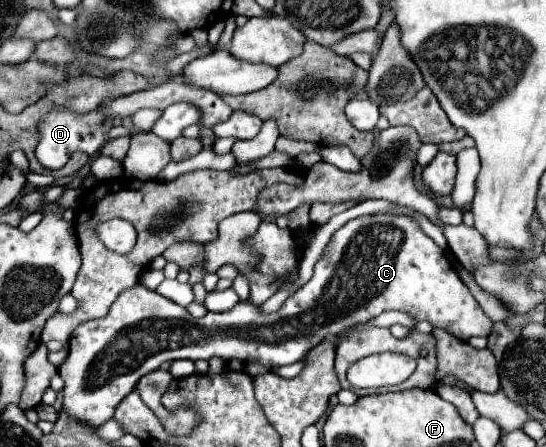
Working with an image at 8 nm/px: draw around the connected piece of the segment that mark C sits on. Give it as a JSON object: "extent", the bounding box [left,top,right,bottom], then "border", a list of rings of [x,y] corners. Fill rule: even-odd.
{"extent":[58,213,492,427],"border":[[[376,213],[352,219],[332,235],[326,251],[330,251],[330,263],[316,263],[312,279],[294,295],[290,295],[276,313],[264,313],[258,305],[250,301],[240,301],[230,311],[206,313],[202,319],[194,319],[184,307],[158,295],[156,291],[146,289],[140,283],[136,283],[132,289],[122,291],[122,295],[118,295],[118,299],[112,303],[106,317],[80,325],[70,337],[68,355],[58,367],[58,373],[64,379],[66,413],[76,419],[82,417],[82,421],[98,427],[114,415],[120,399],[134,389],[136,379],[140,379],[148,371],[158,369],[162,363],[176,359],[198,361],[194,357],[220,357],[224,361],[256,361],[266,369],[292,365],[322,339],[334,337],[356,323],[366,323],[378,317],[382,311],[392,309],[410,315],[414,321],[428,321],[432,327],[444,329],[462,341],[468,341],[470,337],[488,337],[492,331],[492,319],[486,319],[476,299],[470,295],[468,287],[452,269],[444,251],[440,247],[436,251],[436,243],[428,235],[424,235],[420,227],[410,221],[410,217]]]}

